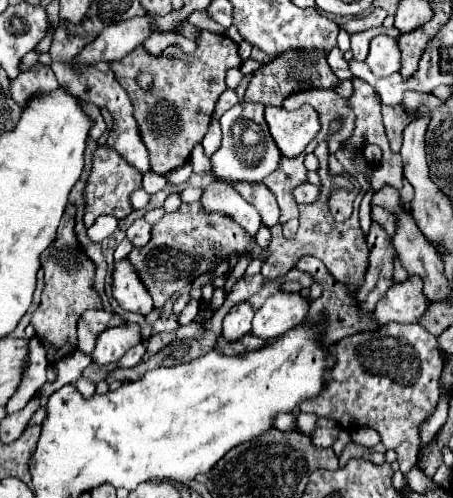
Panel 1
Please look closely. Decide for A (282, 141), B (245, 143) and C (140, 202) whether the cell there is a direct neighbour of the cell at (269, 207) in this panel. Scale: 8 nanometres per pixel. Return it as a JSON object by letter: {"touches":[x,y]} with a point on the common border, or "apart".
{"A":"apart","B":{"touches":[248,181]},"C":"apart"}

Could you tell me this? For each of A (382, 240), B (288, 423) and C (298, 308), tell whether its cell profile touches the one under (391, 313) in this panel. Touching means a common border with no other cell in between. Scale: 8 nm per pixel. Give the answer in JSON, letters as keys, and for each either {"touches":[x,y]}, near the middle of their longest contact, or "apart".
{"A":{"touches":[382,296]},"B":"apart","C":"apart"}

